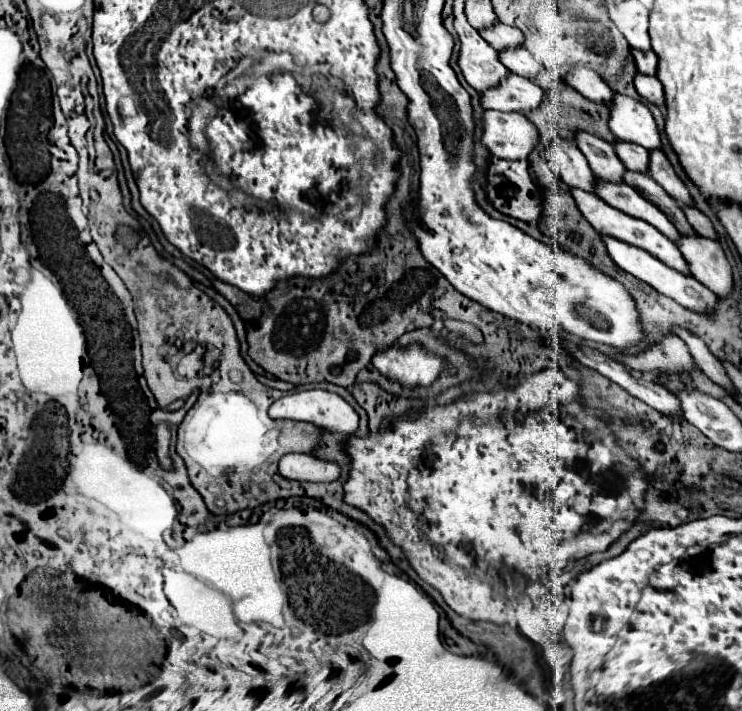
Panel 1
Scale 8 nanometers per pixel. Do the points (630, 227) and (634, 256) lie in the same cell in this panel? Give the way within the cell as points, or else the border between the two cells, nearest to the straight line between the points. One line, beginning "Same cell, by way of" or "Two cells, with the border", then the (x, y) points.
Two cells, with the border (604, 235), (608, 234), (634, 247), (641, 247), (644, 251), (649, 251), (650, 255), (662, 261)

